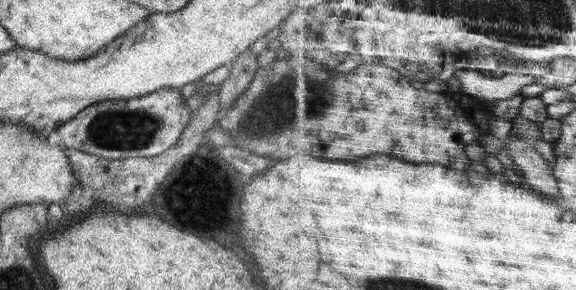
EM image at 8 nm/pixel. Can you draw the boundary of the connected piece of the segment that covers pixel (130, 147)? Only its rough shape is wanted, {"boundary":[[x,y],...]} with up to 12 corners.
{"boundary":[[172,87],[104,100],[57,125],[66,147],[152,157],[192,113]]}

